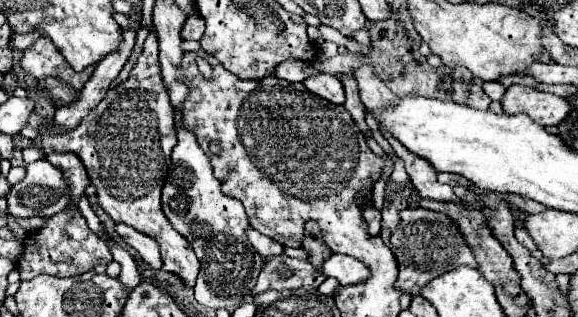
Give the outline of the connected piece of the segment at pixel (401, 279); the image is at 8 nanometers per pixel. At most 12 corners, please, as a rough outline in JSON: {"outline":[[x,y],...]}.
{"outline":[[406,208],[390,242],[396,286],[426,282],[476,260],[450,218]]}

